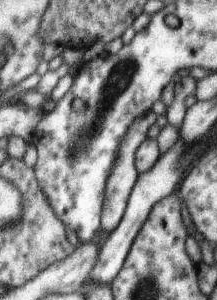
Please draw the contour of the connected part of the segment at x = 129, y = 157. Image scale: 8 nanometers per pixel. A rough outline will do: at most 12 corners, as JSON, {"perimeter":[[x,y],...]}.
{"perimeter":[[158,114],[136,118],[106,178],[101,230],[122,220],[137,184],[138,146]]}

